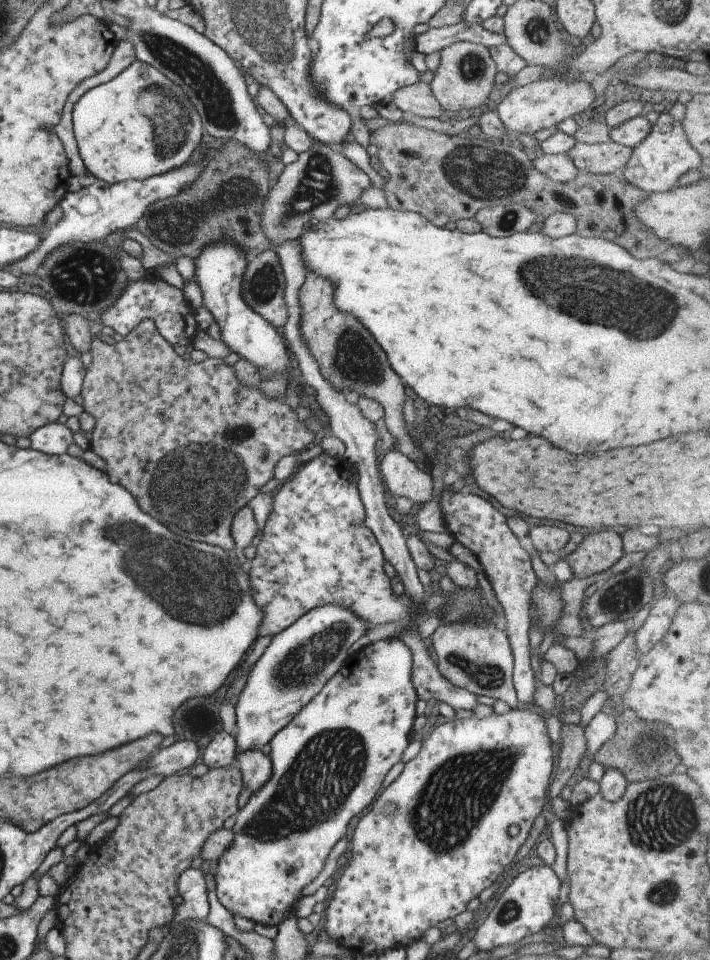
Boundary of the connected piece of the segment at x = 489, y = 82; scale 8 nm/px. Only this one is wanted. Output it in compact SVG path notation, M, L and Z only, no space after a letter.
M459 41L443 47L438 54L439 64L430 82L430 91L443 110L459 112L477 108L489 95L493 96L491 91L497 86L493 78L498 70L486 46Z

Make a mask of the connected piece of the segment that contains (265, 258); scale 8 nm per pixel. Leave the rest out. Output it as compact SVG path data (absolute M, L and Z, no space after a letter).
M267 248L247 262L241 292L245 304L269 324L281 328L286 323L284 276L275 250Z

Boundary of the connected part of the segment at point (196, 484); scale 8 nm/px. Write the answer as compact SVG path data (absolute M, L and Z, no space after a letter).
M140 321L131 332L124 336L122 341L113 345L101 341L99 335L100 333L93 335L90 342L91 364L84 371L80 395L83 400L81 405L83 410L88 412L96 422L91 430L92 440L89 442L89 448L105 462L103 472L113 484L122 486L130 492L138 507L167 530L190 541L213 545L223 549L226 553L234 553L234 542L230 537L230 522L233 515L259 492L259 488L265 482L273 477L273 466L277 460L291 454L295 456L303 446L313 440L314 434L304 428L303 421L297 418L284 402L269 400L260 390L241 386L235 379L233 373L235 370L226 366L222 359L207 358L199 363L193 363L189 359L182 360L173 351L173 347L161 338L151 321Z

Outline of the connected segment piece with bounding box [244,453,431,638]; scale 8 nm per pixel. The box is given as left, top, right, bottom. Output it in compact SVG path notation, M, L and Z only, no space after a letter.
M319 453L317 456L311 458L304 463L301 463L295 467L292 475L280 484L273 492L271 500L271 508L269 508L269 514L263 524L261 539L256 546L255 555L249 561L244 562L246 575L250 579L248 580L248 588L250 589L250 595L253 602L257 605L257 608L262 612L260 623L256 628L256 634L259 636L273 636L278 632L281 632L284 628L287 628L290 624L293 624L300 616L303 616L308 610L313 607L320 607L323 605L335 605L343 607L355 615L359 620L362 620L367 626L383 622L403 622L407 624L409 621L416 621L417 617L421 617L422 620L426 619L431 611L427 611L426 602L422 599L419 605L415 605L404 593L395 598L391 594L389 588L389 580L383 571L383 555L380 549L379 543L375 540L372 530L366 526L361 526L366 512L361 502L358 488L356 484L351 482L351 464L349 461L343 458L331 457L324 453Z

